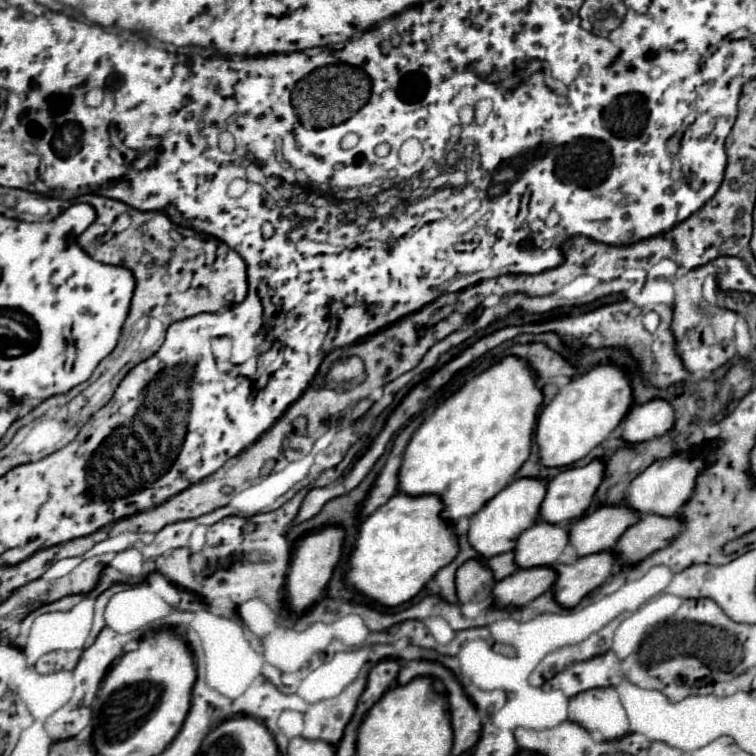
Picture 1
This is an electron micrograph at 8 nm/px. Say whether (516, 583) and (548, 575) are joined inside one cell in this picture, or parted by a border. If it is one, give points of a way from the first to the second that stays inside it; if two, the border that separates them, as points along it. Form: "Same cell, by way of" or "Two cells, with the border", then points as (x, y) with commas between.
Same cell, by way of (519, 580)

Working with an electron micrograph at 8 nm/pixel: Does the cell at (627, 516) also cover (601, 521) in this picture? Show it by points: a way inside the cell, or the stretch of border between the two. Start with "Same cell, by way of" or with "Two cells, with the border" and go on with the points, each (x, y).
Same cell, by way of (613, 516)

